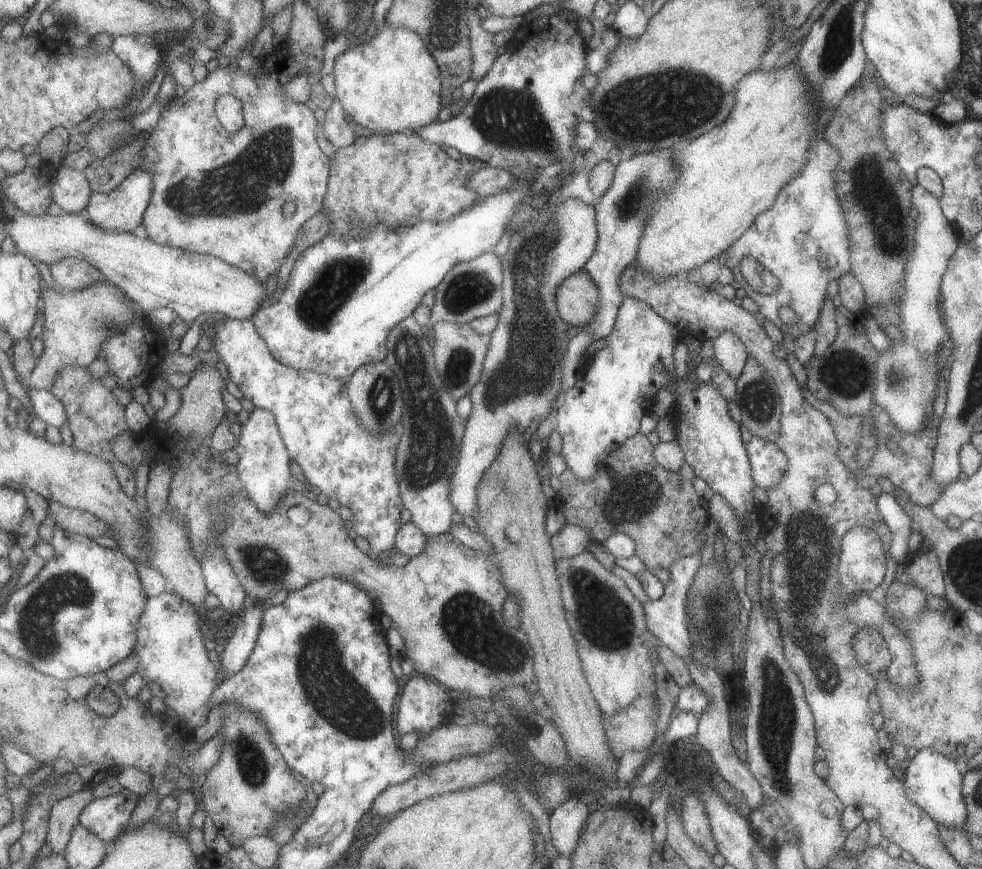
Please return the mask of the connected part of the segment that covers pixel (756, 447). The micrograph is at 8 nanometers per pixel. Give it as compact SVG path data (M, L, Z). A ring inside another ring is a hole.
M753 435L744 447L755 486L764 490L774 487L788 465L785 453L774 442Z

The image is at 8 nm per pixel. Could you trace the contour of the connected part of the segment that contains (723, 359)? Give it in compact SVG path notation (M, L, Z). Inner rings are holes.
M722 332L711 340L717 364L731 378L739 378L748 357L743 343L732 332Z

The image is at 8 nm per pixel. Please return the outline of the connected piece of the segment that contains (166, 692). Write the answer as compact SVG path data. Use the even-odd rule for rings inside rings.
M171 589L148 598L139 623L138 644L134 648L139 659L136 672L145 676L152 695L162 698L191 730L207 724L209 702L221 684L216 660L205 650L205 639L199 612L192 602Z

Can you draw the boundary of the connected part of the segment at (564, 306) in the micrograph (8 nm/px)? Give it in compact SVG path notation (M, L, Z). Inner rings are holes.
M585 268L560 286L556 299L563 318L573 327L581 328L593 320L599 297L598 285Z

